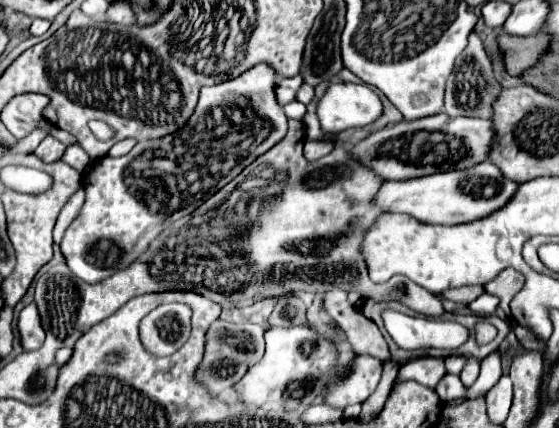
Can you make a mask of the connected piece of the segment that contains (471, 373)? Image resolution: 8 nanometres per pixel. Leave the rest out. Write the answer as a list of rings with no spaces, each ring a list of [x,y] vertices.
[[[461,354],[461,356],[465,358],[465,366],[463,366],[459,378],[461,378],[461,382],[465,386],[471,386],[477,380],[477,376],[479,376],[479,360],[473,358],[471,354]]]

